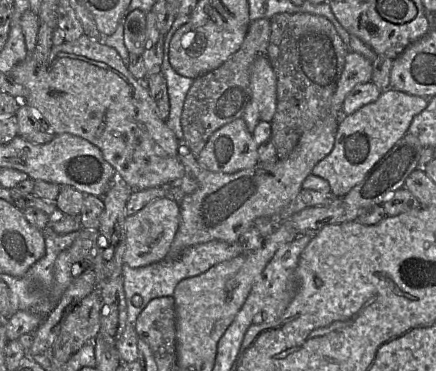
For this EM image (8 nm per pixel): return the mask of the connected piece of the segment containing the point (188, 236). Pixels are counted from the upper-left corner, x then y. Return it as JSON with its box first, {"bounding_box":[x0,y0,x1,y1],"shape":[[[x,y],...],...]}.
{"bounding_box":[164,50,372,260],"shape":[[[348,50],[327,114],[311,130],[301,135],[295,149],[285,159],[277,159],[272,163],[259,161],[255,166],[235,173],[212,172],[203,168],[189,147],[180,141],[179,159],[186,173],[196,179],[198,186],[180,202],[179,227],[164,260],[177,259],[185,249],[212,240],[237,242],[246,230],[254,226],[257,218],[279,218],[280,211],[301,191],[302,183],[311,174],[313,167],[333,149],[345,97],[357,84],[371,81],[371,76],[372,62],[363,55]]]}

